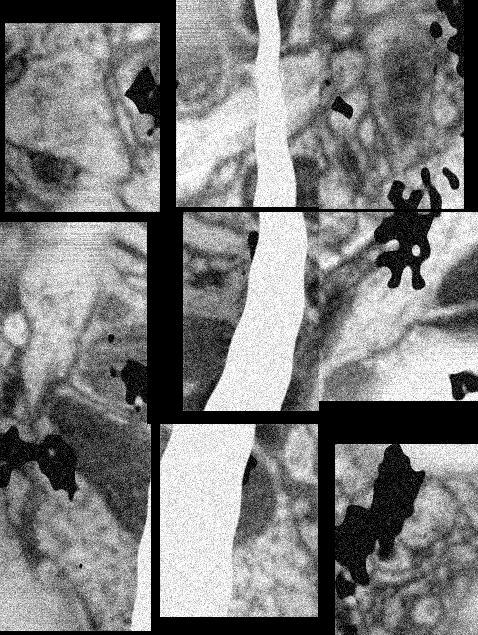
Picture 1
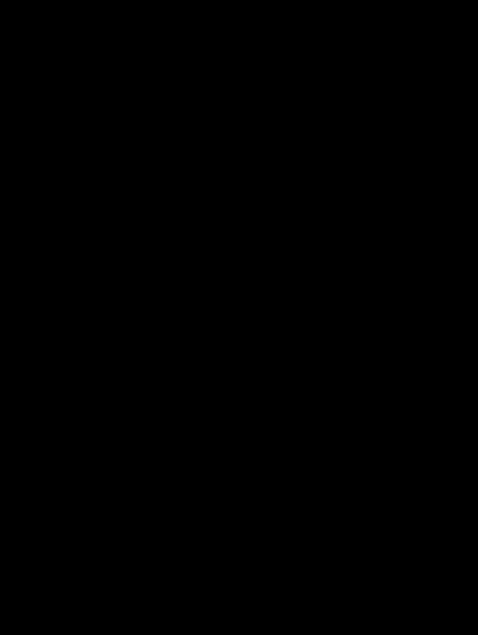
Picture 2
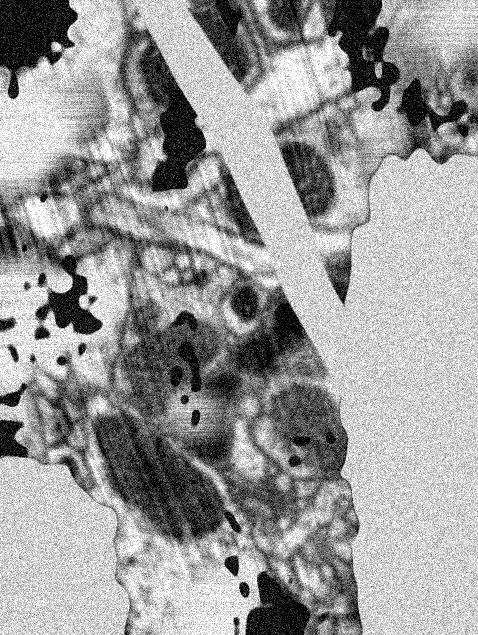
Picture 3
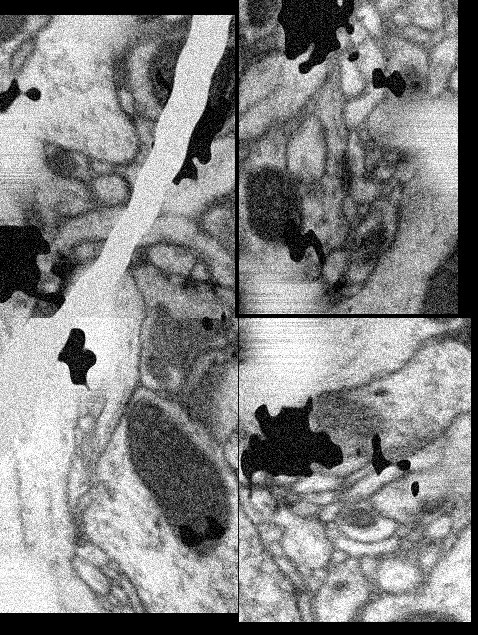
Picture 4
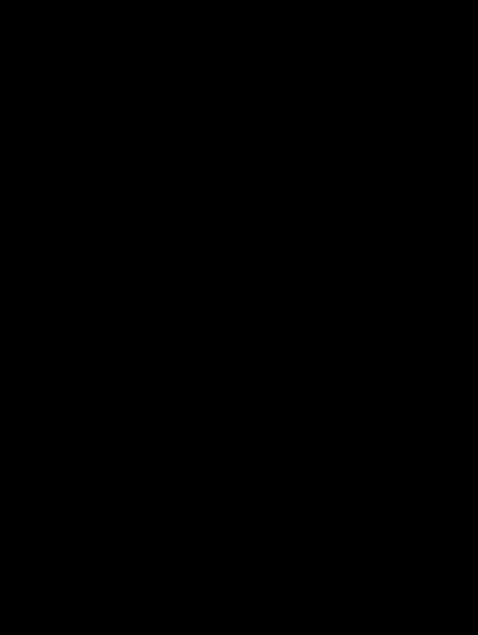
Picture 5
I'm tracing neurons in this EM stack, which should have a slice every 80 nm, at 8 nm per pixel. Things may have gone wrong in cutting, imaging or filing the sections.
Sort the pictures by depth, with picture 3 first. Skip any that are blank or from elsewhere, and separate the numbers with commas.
3, 1, 4

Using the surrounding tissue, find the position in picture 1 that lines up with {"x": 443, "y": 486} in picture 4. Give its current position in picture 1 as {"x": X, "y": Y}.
{"x": 442, "y": 510}

